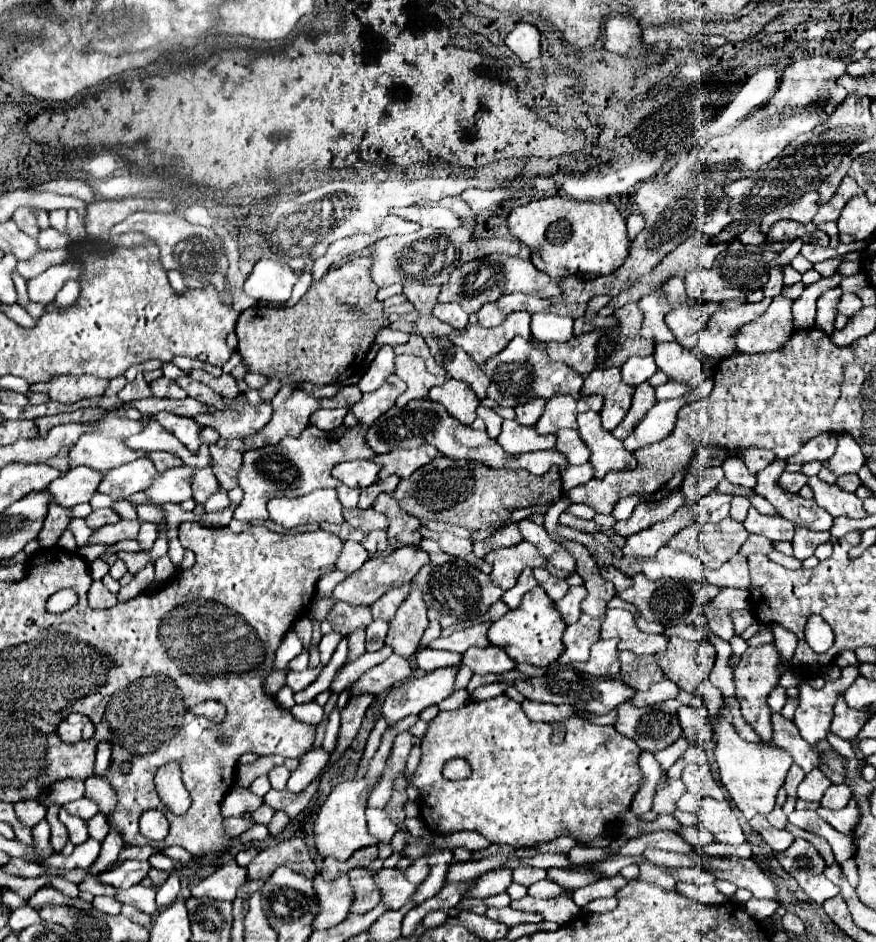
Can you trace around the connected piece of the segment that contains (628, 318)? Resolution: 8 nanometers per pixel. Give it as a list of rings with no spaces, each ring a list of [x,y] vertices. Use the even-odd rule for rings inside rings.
[[[627,303],[621,309],[617,309],[613,313],[613,317],[617,319],[617,327],[607,327],[607,329],[595,329],[591,333],[579,335],[579,337],[571,337],[565,343],[537,343],[539,347],[543,347],[551,361],[563,361],[567,365],[571,365],[573,369],[577,369],[577,373],[581,377],[587,377],[593,369],[601,369],[601,367],[621,367],[629,357],[633,355],[651,355],[655,349],[655,341],[649,341],[645,337],[641,337],[641,321],[643,321],[643,313],[639,309],[637,303]]]

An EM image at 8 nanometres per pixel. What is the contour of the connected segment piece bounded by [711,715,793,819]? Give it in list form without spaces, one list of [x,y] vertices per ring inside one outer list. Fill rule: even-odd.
[[[723,715],[711,719],[711,729],[715,731],[715,739],[717,739],[715,759],[719,763],[721,783],[727,787],[735,805],[745,815],[745,819],[751,819],[757,813],[767,815],[775,807],[777,789],[783,785],[789,765],[793,765],[793,759],[789,757],[789,753],[775,749],[771,743],[743,741]]]

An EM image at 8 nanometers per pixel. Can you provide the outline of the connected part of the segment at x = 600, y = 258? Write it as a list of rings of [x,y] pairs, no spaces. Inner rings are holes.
[[[547,197],[539,201],[531,201],[523,207],[515,207],[509,213],[509,231],[515,235],[521,243],[525,243],[531,249],[533,255],[533,265],[535,269],[541,269],[553,279],[559,279],[563,275],[609,275],[613,273],[619,265],[623,265],[625,257],[629,255],[629,239],[627,239],[627,229],[625,229],[625,219],[617,211],[617,207],[609,201],[605,203],[579,203],[573,199],[565,197]]]

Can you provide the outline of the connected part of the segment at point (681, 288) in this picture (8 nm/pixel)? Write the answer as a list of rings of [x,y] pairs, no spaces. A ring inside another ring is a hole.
[[[677,276],[671,278],[663,285],[662,291],[673,308],[682,304],[694,305],[698,303],[697,300],[688,297],[685,292],[685,278]]]

